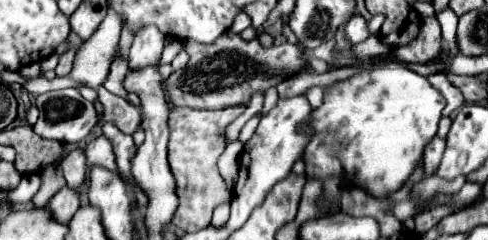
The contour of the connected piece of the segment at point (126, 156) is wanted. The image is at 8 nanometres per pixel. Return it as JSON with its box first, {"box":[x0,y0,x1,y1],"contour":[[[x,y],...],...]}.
{"box":[101,123,135,177],"contour":[[[103,123],[103,127],[101,127],[101,131],[103,131],[103,135],[111,141],[111,145],[113,145],[113,151],[115,151],[115,155],[117,155],[117,167],[119,167],[119,171],[123,173],[123,175],[127,175],[127,177],[131,177],[131,159],[133,159],[133,155],[135,155],[135,145],[133,145],[133,137],[131,135],[127,135],[127,133],[123,133],[123,131],[119,131],[117,127],[115,127],[115,123]]]}

